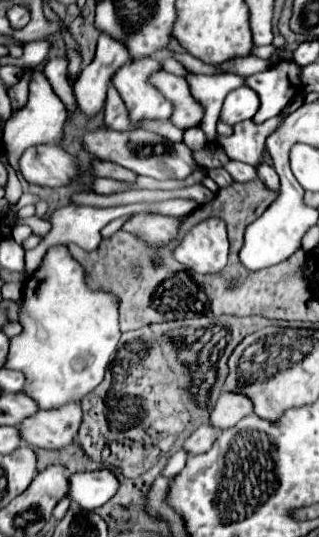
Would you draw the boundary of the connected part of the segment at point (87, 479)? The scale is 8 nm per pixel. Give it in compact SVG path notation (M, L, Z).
M95 470L95 472L77 472L69 476L69 500L77 508L93 510L103 506L119 488L117 478L111 470Z

